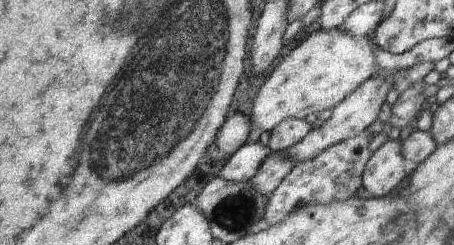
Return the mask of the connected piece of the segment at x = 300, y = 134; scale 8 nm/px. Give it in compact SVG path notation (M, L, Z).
M300 118L287 119L270 133L269 147L272 152L287 151L304 141L312 131L313 125L309 121Z

